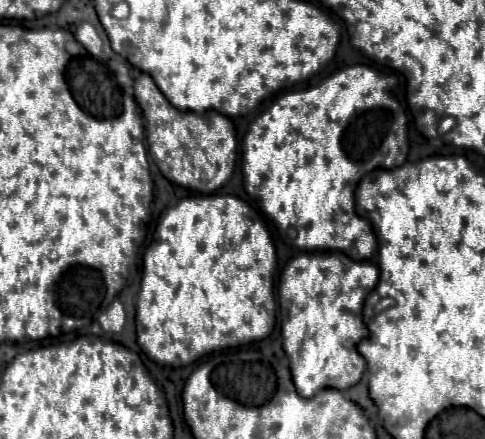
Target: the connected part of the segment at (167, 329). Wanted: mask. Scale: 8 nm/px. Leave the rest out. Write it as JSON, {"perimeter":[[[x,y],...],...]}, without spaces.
{"perimeter":[[[193,196],[169,208],[143,254],[143,280],[137,300],[137,344],[157,364],[181,368],[209,352],[263,340],[275,325],[275,248],[259,214],[235,196]]]}

